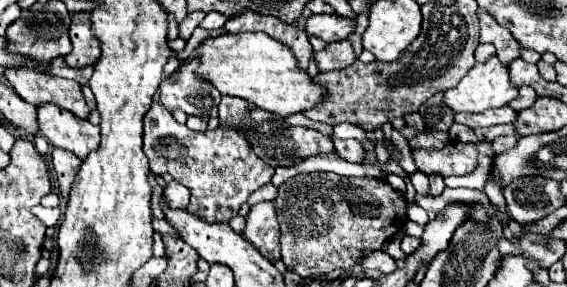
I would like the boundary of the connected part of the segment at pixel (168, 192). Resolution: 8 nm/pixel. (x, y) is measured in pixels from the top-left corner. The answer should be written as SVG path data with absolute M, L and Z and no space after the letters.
M171 182L171 184L167 184L167 188L165 188L165 192L163 192L165 196L167 196L167 200L169 200L169 204L171 206L177 206L177 208L187 208L189 206L189 190L183 186L183 184L179 184L179 182Z

